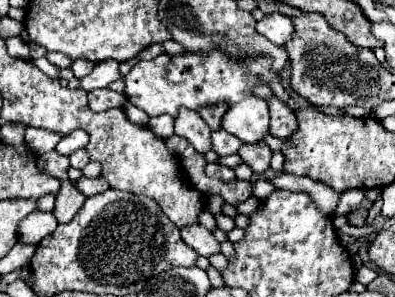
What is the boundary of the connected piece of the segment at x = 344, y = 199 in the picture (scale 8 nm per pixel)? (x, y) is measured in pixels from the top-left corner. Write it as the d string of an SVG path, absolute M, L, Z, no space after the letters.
M348 189L344 193L340 193L338 205L334 209L334 217L338 215L348 215L350 211L354 211L356 207L360 207L360 203L364 201L364 191L362 189Z

